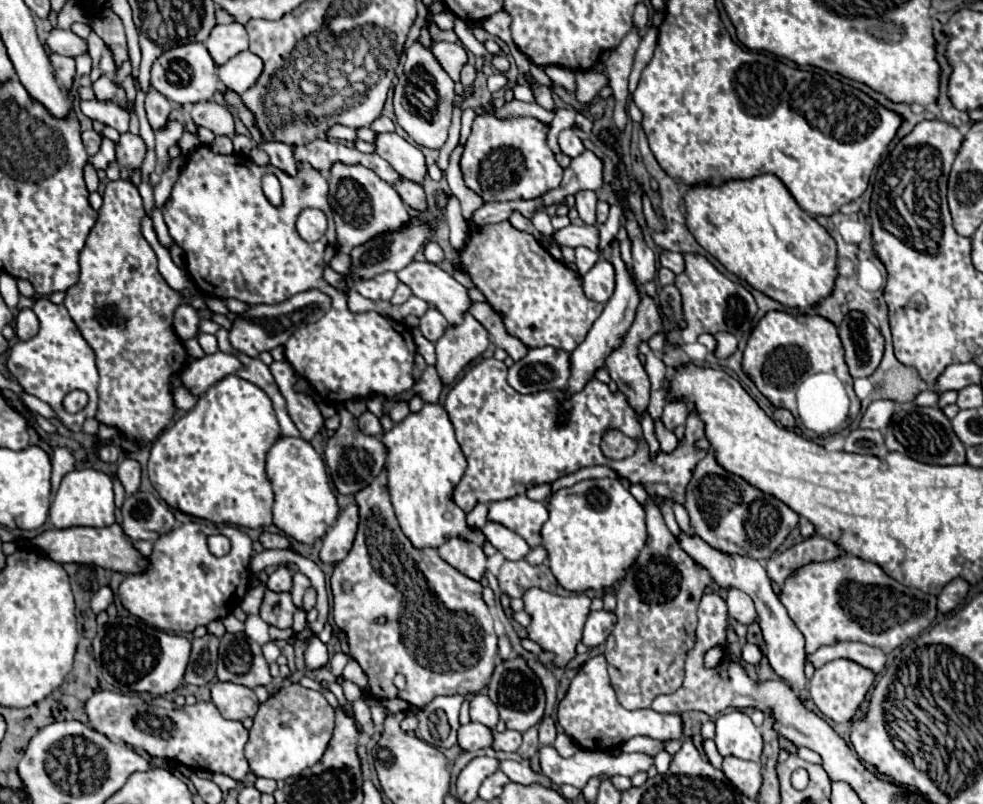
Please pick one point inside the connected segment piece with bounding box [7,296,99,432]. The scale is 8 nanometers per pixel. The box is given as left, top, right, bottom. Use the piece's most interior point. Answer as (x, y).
(58, 360)

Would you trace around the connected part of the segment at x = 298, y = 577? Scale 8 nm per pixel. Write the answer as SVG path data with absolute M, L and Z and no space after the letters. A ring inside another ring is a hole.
M295 572L295 574L293 574L293 590L291 590L291 596L293 596L295 606L301 606L303 594L305 594L305 590L307 590L309 586L311 586L311 582L309 582L309 578L307 578L305 574L301 574L301 572Z

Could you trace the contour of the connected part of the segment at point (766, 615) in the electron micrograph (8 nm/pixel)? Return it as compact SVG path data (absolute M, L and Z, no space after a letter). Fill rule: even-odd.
M681 534L679 536L679 546L695 560L699 562L713 578L715 584L719 584L721 588L729 590L729 588L739 588L743 592L747 592L753 602L755 602L755 608L757 608L757 614L759 614L759 626L763 630L763 638L767 642L767 660L771 664L771 668L785 680L791 684L793 690L799 692L799 696L805 700L807 698L807 680L805 680L805 674L803 674L803 666L805 666L805 640L803 640L803 634L797 630L797 626L791 622L791 618L787 616L787 610L785 606L779 602L777 594L773 592L771 588L771 580L765 572L765 568L761 566L761 562L753 560L753 558L747 558L747 556L735 556L735 554L723 554L711 546L707 546L707 542L703 542L699 536L695 538L689 538L687 534Z

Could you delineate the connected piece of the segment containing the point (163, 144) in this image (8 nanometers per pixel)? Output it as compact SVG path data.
M167 120L167 124L155 132L155 154L157 154L157 162L161 164L169 164L169 156L167 156L167 148L173 146L181 134L183 134L183 124L177 120Z

